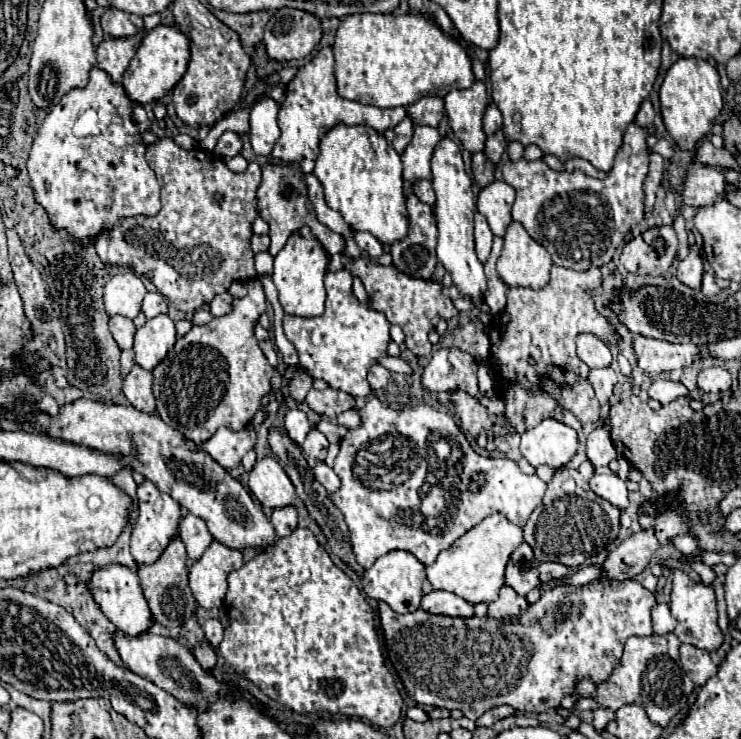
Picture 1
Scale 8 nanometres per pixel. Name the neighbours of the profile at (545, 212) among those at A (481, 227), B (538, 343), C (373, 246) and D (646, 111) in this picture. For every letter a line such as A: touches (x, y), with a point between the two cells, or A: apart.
A: apart
B: touches (574, 269)
C: apart
D: touches (642, 127)

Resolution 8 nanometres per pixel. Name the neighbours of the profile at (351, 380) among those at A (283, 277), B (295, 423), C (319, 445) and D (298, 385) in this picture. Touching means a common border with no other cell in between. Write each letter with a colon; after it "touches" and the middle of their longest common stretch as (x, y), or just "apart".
A: touches (323, 305)
B: apart
C: apart
D: touches (306, 372)

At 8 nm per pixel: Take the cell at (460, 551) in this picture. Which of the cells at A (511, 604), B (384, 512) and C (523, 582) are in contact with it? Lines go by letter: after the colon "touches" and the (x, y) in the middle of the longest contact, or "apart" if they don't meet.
A: touches (497, 595)
B: touches (472, 527)
C: touches (508, 561)

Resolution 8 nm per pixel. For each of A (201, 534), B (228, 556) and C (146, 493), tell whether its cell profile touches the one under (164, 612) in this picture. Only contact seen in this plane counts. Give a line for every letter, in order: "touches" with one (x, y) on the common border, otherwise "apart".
A: touches (184, 543)
B: touches (190, 588)
C: touches (161, 553)

